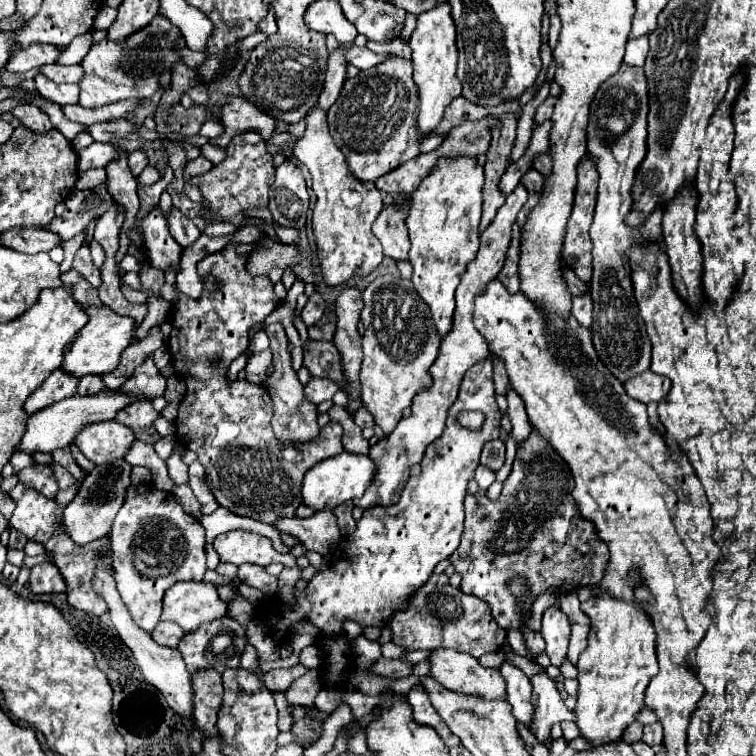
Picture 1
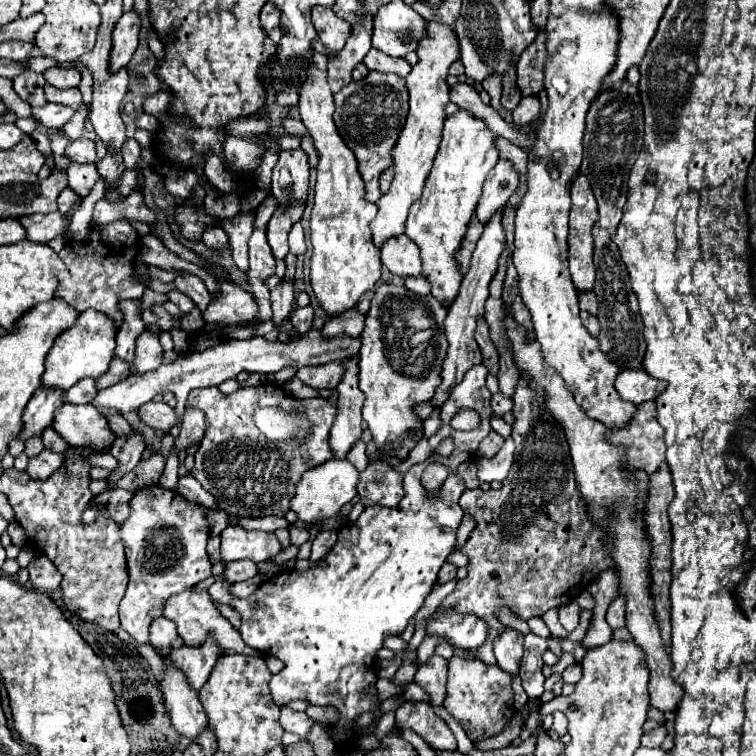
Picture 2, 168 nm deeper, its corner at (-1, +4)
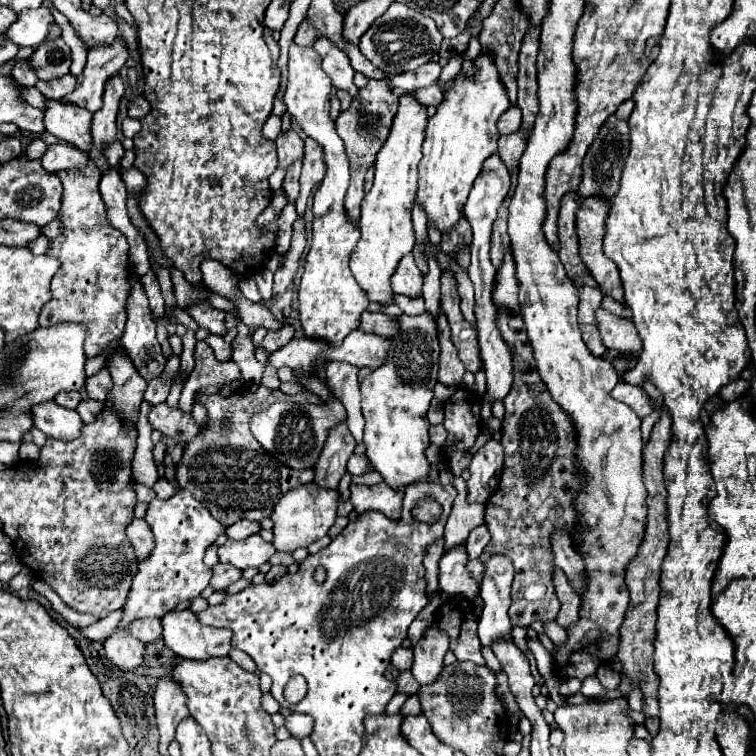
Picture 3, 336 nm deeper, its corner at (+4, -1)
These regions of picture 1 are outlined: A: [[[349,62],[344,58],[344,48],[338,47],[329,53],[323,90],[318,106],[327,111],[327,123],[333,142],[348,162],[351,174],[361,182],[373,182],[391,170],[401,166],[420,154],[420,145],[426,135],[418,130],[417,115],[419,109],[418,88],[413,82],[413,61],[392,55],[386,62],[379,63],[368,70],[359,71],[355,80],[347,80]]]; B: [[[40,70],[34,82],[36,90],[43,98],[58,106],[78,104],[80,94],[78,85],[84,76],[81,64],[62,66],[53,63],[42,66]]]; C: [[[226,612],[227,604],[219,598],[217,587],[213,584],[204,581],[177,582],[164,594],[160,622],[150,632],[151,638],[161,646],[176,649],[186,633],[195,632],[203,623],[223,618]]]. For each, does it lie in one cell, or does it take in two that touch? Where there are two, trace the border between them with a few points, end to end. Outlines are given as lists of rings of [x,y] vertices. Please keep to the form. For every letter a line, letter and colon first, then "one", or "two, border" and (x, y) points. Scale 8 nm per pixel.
A: two, border (347, 80), (343, 83), (336, 99), (328, 107), (327, 111)
B: two, border (39, 73), (42, 73), (56, 83), (71, 82), (78, 84)
C: two, border (160, 621), (170, 620), (175, 622), (186, 632)

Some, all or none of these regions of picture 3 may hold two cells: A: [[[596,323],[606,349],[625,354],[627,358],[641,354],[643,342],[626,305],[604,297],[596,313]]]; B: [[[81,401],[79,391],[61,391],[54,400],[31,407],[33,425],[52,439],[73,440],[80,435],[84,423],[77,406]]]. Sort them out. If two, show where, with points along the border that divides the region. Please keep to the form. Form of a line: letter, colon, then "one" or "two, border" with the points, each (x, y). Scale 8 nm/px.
A: two, border (601, 308), (618, 315), (630, 316)
B: two, border (54, 399), (60, 406), (75, 410)

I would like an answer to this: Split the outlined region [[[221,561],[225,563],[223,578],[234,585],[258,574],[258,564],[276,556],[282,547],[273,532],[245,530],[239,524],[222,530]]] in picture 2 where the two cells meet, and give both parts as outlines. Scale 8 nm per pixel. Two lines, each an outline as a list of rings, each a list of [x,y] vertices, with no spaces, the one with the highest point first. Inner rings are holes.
[[[239,524],[228,525],[219,536],[221,561],[224,563],[247,559],[258,565],[282,550],[273,532],[245,530]]]
[[[247,559],[239,560],[235,562],[225,563],[225,570],[223,571],[223,578],[234,585],[240,583],[249,578],[253,578],[258,574],[258,566]]]

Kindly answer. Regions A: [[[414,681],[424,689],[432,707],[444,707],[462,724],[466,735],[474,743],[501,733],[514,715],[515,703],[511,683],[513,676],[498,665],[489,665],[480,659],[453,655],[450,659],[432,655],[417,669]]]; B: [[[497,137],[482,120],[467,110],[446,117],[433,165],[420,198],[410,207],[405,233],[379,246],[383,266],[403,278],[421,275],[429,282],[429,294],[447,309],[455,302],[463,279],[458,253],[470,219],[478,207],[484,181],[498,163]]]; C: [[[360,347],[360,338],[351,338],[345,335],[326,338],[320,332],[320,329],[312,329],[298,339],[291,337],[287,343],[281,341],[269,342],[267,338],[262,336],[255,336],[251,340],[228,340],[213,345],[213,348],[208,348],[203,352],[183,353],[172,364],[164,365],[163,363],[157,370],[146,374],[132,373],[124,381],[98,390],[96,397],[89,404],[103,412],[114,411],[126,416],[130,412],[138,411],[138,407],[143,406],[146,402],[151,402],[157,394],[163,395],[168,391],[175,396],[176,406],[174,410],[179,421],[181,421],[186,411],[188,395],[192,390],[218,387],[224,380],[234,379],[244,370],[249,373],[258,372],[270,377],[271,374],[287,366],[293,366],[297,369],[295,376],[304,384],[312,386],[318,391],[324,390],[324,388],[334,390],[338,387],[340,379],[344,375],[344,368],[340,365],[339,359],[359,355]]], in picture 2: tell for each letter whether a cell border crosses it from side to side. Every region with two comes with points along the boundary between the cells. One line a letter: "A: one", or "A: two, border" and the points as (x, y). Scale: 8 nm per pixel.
A: two, border (449, 659), (446, 663), (446, 680), (444, 683), (446, 694), (443, 699), (443, 706)
B: two, border (405, 233), (419, 250), (421, 274)
C: two, border (338, 361), (332, 360), (326, 363), (303, 365), (296, 368)

